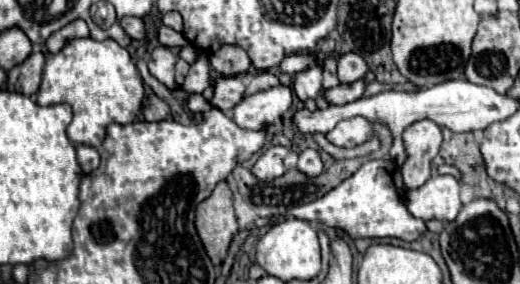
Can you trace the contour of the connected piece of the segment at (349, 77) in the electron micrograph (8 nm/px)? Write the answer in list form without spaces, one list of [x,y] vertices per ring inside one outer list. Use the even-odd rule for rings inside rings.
[[[345,53],[337,61],[337,75],[341,83],[353,83],[359,81],[367,73],[367,63],[357,53]]]

